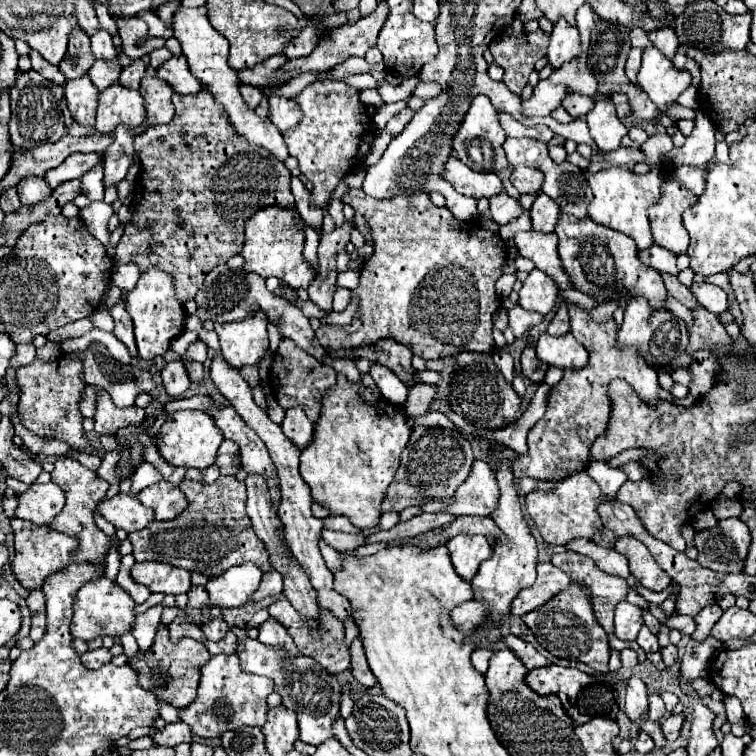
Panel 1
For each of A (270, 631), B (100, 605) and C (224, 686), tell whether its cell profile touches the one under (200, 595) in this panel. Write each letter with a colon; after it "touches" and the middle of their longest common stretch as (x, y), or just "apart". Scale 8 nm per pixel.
A: apart
B: apart
C: apart

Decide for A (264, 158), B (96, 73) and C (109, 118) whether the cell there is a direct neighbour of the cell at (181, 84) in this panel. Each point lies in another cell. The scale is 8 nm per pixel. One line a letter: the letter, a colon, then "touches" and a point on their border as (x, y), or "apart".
A: touches (187, 95)
B: apart
C: apart

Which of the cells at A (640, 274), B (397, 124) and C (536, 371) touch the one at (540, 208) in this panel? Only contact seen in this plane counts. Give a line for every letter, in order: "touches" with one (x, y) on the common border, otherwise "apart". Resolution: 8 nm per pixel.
A: touches (556, 222)
B: apart
C: apart

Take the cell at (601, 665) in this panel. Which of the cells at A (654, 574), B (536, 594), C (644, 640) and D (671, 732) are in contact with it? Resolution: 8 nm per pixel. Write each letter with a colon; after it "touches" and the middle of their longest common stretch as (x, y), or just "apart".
A: apart
B: touches (549, 600)
C: apart
D: apart

